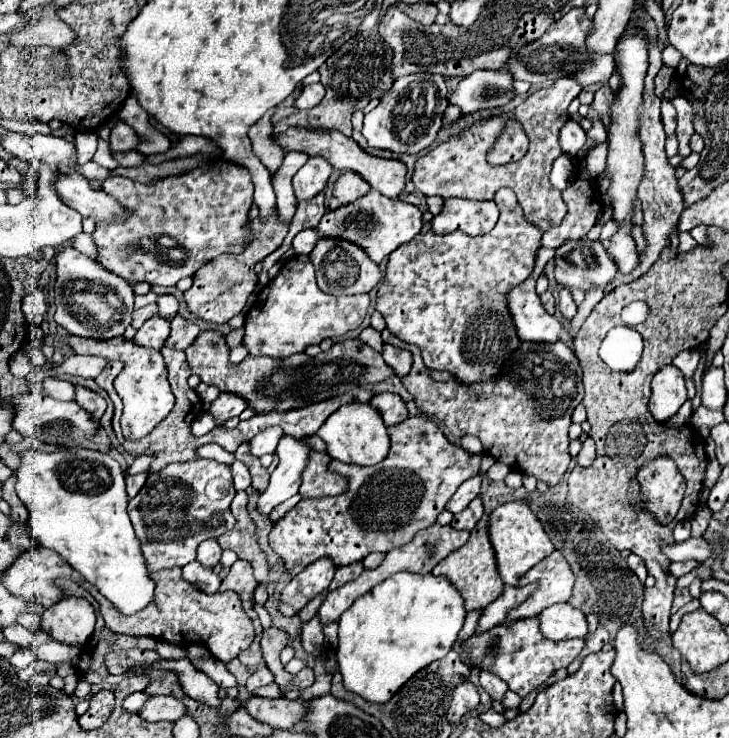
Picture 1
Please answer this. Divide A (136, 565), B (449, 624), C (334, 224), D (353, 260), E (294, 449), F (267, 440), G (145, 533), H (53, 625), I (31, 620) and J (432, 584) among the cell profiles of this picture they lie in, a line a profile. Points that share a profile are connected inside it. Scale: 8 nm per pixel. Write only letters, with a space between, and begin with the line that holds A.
A
B J
C
D
E
F
G
H
I

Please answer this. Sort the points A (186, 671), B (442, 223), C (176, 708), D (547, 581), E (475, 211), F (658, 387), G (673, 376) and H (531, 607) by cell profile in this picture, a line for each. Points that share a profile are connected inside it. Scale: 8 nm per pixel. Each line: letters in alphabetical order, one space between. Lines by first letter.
A
B E
C
D H
F G

